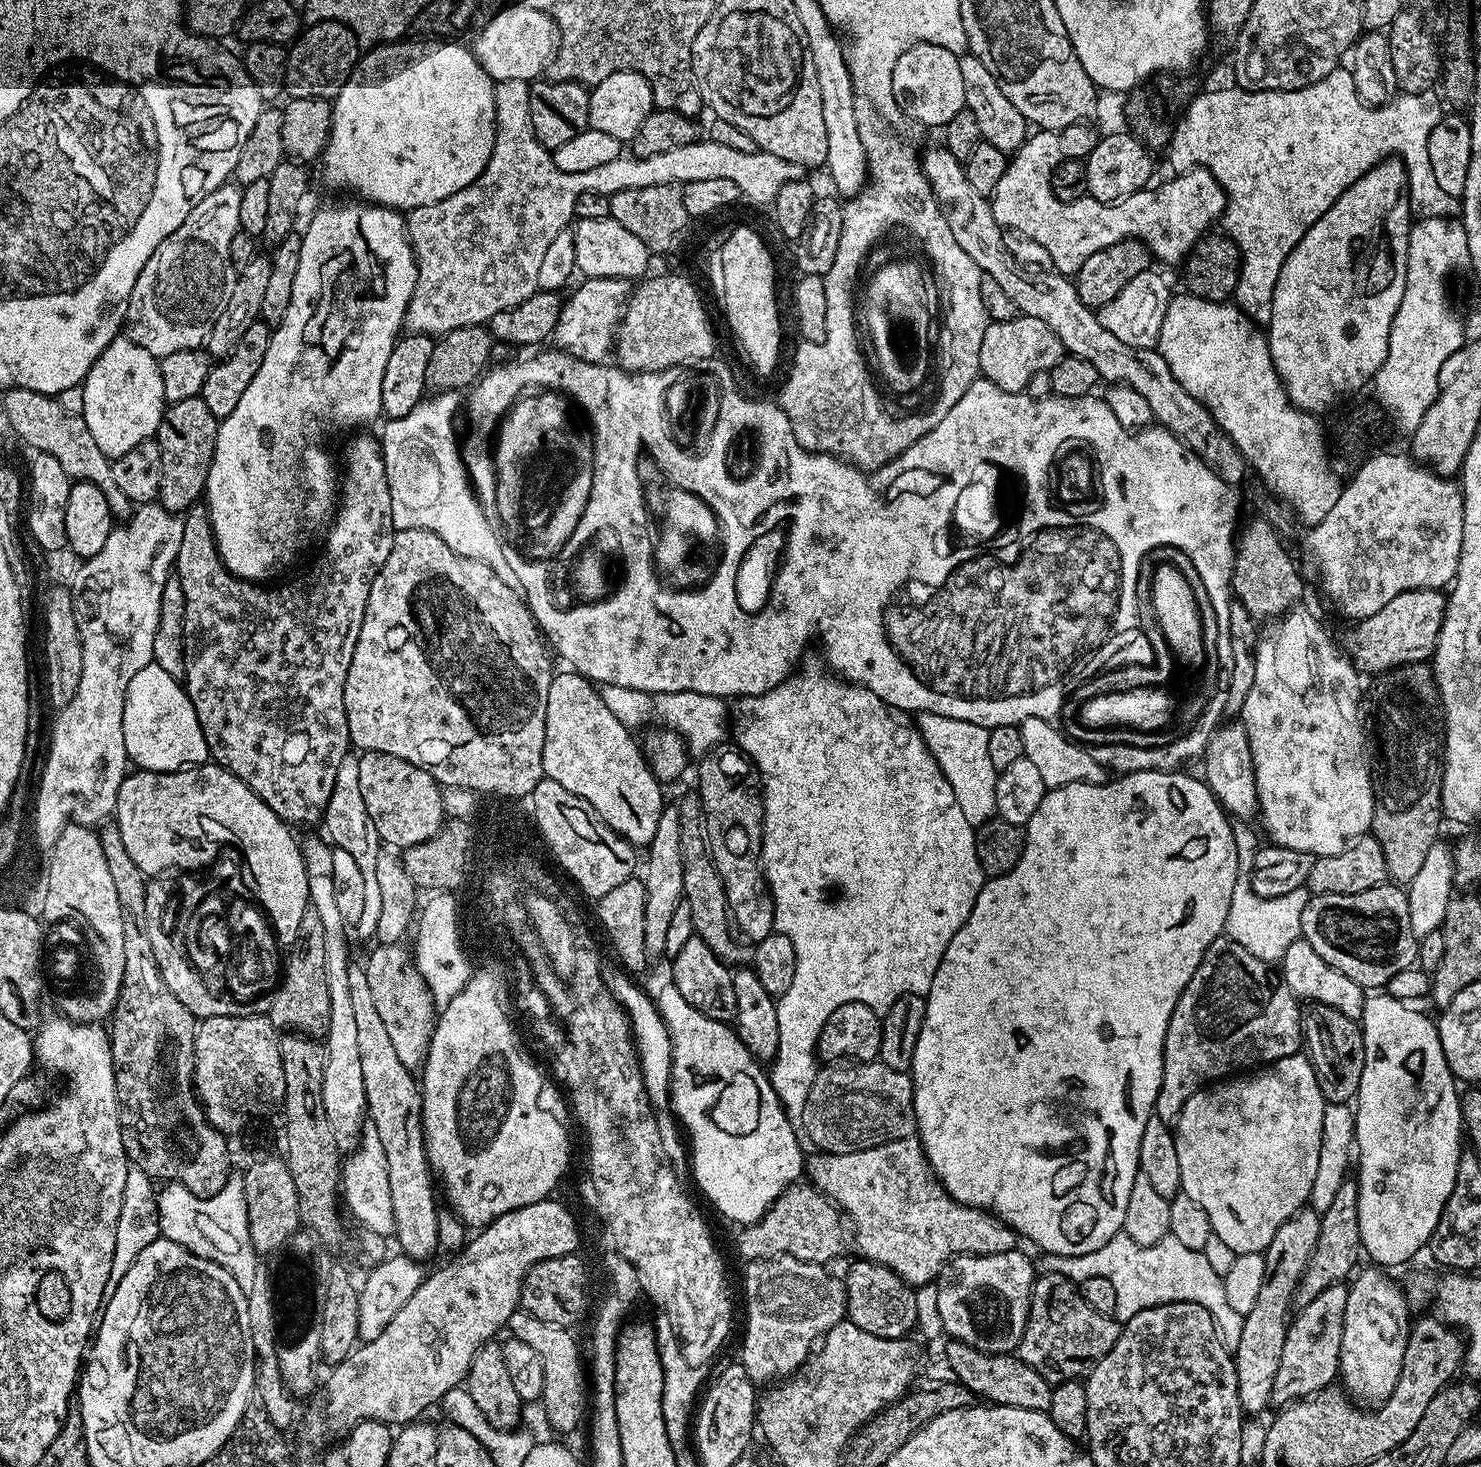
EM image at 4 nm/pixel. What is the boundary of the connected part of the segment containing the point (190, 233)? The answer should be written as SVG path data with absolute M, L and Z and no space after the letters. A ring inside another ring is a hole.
M232 182L223 184L218 190L207 192L197 204L192 205L190 214L186 214L186 222L182 222L174 234L166 237L158 250L150 254L146 266L142 266L142 274L138 274L138 282L134 282L134 290L130 294L122 330L128 340L149 350L156 359L161 360L174 352L199 349L207 341L209 330L218 320L218 315L225 310L237 275L231 265L230 244L234 234L241 231L239 207L242 198L241 189Z

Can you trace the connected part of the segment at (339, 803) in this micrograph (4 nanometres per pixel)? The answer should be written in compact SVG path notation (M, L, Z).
M349 754L342 758L342 766L338 766L338 778L332 791L332 797L326 807L324 807L324 818L322 828L328 831L327 839L333 845L346 854L354 857L354 862L362 869L362 879L366 885L366 907L362 909L362 918L354 926L354 932L357 932L364 940L372 940L378 930L378 917L380 917L382 907L382 893L378 887L378 877L374 869L378 866L378 854L382 850L382 841L378 830L368 823L366 814L366 802L362 802L362 785L358 782L358 762L360 756Z

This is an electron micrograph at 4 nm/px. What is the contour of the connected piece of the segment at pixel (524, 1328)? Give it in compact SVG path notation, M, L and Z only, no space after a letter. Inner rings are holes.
M518 1310L508 1320L507 1331L515 1339L526 1342L538 1350L542 1358L542 1394L539 1403L544 1404L544 1416L556 1432L572 1432L580 1423L585 1423L586 1409L590 1404L590 1388L586 1383L586 1364L580 1361L580 1344L569 1329L554 1322L542 1322L534 1314Z

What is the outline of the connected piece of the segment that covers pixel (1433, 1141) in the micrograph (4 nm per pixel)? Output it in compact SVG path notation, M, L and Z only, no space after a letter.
M1372 994L1367 997L1364 1012L1360 1015L1359 1026L1364 1032L1366 1051L1364 1065L1362 1066L1362 1082L1358 1093L1358 1131L1356 1133L1355 1147L1360 1148L1360 1176L1358 1175L1358 1226L1361 1230L1361 1246L1363 1255L1372 1259L1373 1265L1385 1270L1393 1270L1399 1264L1412 1260L1420 1251L1429 1247L1430 1241L1438 1222L1442 1218L1442 1210L1454 1190L1456 1181L1456 1166L1458 1163L1458 1151L1456 1152L1456 1131L1462 1128L1462 1117L1458 1107L1458 1080L1449 1073L1446 1054L1440 1049L1439 1030L1433 1021L1424 1020L1420 1012L1408 1012L1407 1003L1396 1000L1387 994Z

